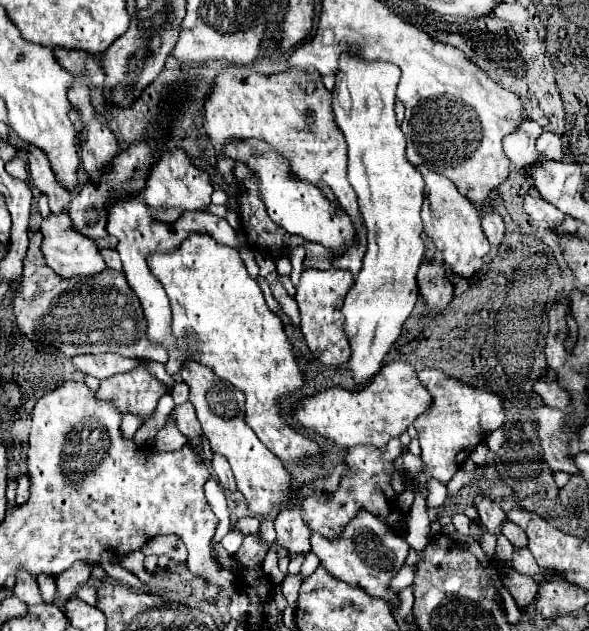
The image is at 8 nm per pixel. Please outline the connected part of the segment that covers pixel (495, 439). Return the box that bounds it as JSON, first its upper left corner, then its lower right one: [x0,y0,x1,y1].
[486,430,506,452]

